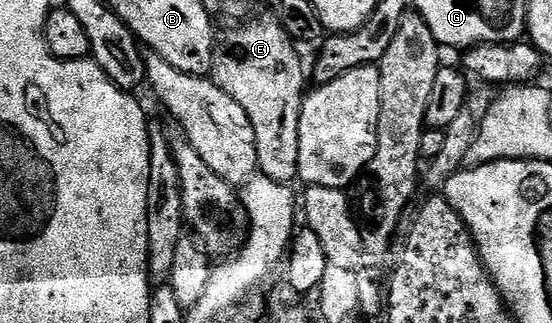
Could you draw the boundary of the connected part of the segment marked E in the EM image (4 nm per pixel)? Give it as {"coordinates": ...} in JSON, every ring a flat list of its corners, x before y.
{"coordinates":[[251,16,241,22,231,33,217,38,214,46,214,62,209,71,215,85,220,87,240,107,244,107,244,115,248,115,252,122,252,131,256,131,256,155,261,176,290,183,297,178,298,160,300,159,300,111,302,98,308,85,308,73,302,70,302,61,298,58,299,46,290,40,277,16,258,17]]}

